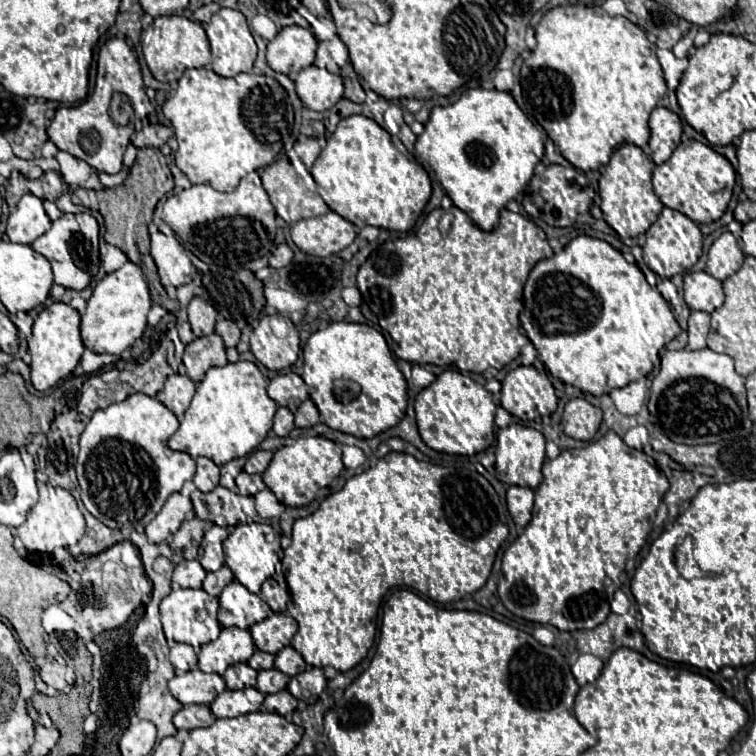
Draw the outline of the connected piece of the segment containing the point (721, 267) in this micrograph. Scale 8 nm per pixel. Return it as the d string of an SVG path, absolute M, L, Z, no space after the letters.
M725 232L713 242L713 246L709 250L705 272L723 282L725 278L729 278L731 274L735 274L741 268L746 257L741 252L735 236L731 232Z

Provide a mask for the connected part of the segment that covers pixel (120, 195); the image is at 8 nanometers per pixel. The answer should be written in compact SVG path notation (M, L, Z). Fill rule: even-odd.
M156 148L138 149L137 157L122 185L116 188L100 190L78 188L71 194L76 205L82 205L91 211L98 211L105 218L105 240L126 254L133 263L143 266L139 256L149 256L153 266L155 262L150 254L150 236L148 225L152 222L153 213L158 201L174 188L174 179L168 165L159 162L159 150ZM99 196L99 198L97 198ZM103 206L103 210L99 210ZM141 248L141 254L139 254Z

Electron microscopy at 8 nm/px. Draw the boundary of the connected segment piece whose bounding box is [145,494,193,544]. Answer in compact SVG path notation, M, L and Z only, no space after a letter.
M171 494L169 500L165 502L163 510L147 524L145 534L151 540L151 544L161 544L167 542L181 526L185 516L193 510L193 504L189 498L181 494Z

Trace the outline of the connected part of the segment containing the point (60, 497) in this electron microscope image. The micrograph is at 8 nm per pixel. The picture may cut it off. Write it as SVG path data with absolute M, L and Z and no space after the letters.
M39 484L39 502L31 508L27 520L17 528L17 534L27 550L51 554L59 546L75 546L85 536L85 518L71 492L49 484Z

